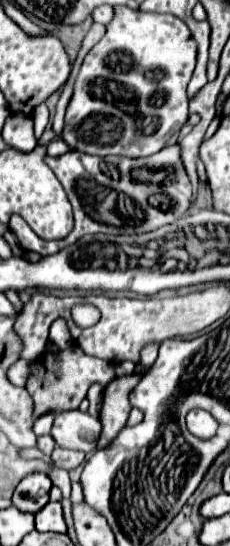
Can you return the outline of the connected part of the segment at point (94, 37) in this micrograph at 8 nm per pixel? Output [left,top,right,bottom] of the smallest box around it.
[70,23,106,75]

